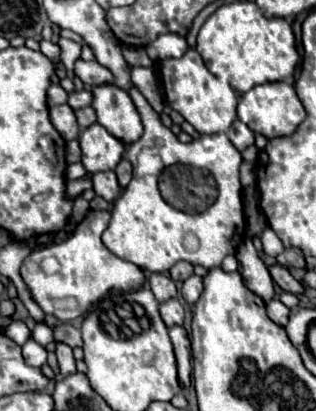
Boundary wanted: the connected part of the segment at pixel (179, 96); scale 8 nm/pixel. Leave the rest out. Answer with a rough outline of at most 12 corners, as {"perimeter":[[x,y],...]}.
{"perimeter":[[194,47],[160,61],[166,103],[198,133],[228,131],[238,95]]}

